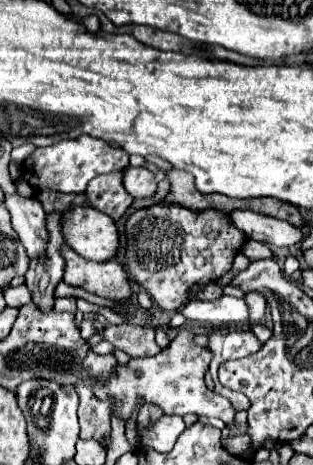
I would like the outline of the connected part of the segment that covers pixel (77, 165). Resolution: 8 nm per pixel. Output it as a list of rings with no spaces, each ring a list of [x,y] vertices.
[[[83,134],[75,140],[63,140],[63,142],[57,142],[53,146],[47,146],[47,148],[37,148],[21,164],[21,172],[23,172],[23,178],[35,190],[55,188],[61,192],[81,194],[95,176],[117,172],[117,170],[123,170],[127,166],[129,166],[129,154],[125,150],[115,150],[107,142]]]

